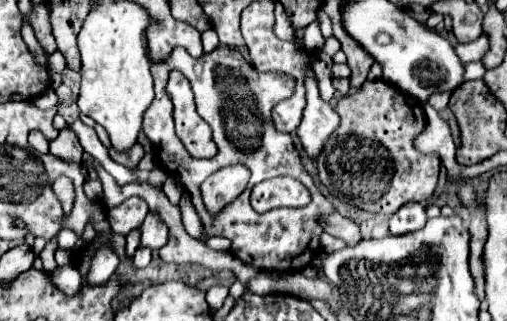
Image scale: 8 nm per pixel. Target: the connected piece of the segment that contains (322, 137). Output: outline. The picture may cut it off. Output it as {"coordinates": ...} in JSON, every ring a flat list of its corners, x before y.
{"coordinates":[[306,74,306,98,308,98,308,106,304,110,302,124,298,126,296,132,306,154,312,160,316,160,318,154,322,152,324,142,328,142,330,134,334,134,334,130,338,128,340,118,332,110,332,106,320,100,314,74]]}

